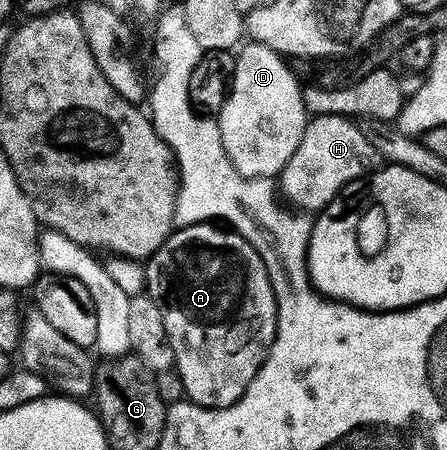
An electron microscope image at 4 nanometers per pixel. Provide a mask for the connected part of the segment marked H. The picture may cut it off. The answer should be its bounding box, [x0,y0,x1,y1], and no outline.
[278,113,380,212]

